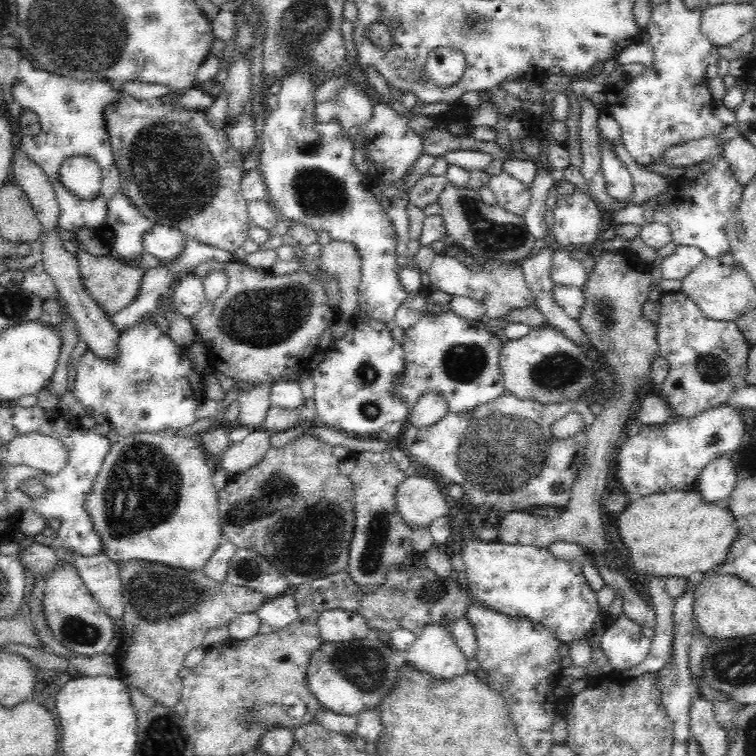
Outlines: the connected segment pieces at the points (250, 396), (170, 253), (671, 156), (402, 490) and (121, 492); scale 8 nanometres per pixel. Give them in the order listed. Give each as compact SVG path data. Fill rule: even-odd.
M254 388L250 392L240 390L238 392L238 404L240 404L240 418L238 422L246 428L258 430L268 414L270 408L270 396L272 390L270 388Z
M154 224L150 230L142 234L144 254L150 254L162 262L170 262L172 258L178 258L180 252L184 250L184 244L186 244L186 236L180 230L168 226Z
M710 136L710 138L704 138L704 140L674 146L674 148L664 152L662 162L670 168L690 168L692 164L698 164L702 160L722 156L722 148L720 148L718 138L722 138L722 136L716 136L716 138Z
M410 476L398 486L396 508L412 528L428 528L432 520L448 514L448 498L436 480Z
M174 430L160 434L138 432L112 444L112 452L98 474L86 506L102 538L102 552L106 552L114 562L142 558L190 572L200 572L220 548L224 538L218 510L218 490L212 484L212 470L206 466L204 448L198 444L198 438L182 440L182 436Z

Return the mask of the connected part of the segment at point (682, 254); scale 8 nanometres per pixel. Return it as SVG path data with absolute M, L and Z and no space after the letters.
M678 246L672 256L660 262L660 270L664 278L684 280L692 270L696 270L708 256L698 246Z

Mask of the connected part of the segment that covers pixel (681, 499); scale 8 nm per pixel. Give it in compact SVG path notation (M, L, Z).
M698 490L662 492L646 498L636 496L618 518L618 526L634 558L628 566L666 578L690 578L696 572L710 574L712 568L726 562L730 550L734 550L734 542L740 538L738 520L726 502L706 502Z

